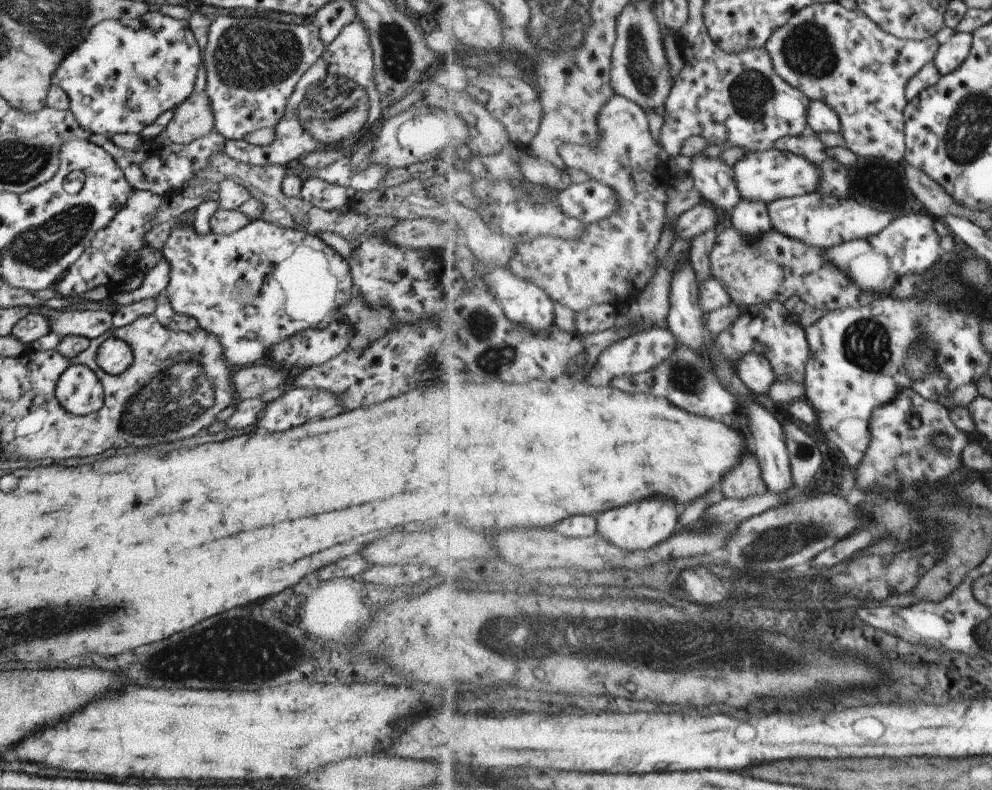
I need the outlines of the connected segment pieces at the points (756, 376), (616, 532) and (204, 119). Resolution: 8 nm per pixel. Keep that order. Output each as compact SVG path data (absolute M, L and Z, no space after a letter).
M747 353L737 364L740 379L757 396L769 394L778 379L774 366L767 358L757 353Z
M653 498L637 504L629 504L597 518L598 533L611 544L617 545L631 553L635 551L651 551L667 540L680 529L679 514L671 500Z
M205 90L193 91L173 109L171 120L161 130L169 143L189 144L214 131L214 116Z

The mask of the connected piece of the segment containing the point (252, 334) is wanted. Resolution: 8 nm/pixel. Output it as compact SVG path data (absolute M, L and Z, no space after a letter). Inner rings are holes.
M178 217L173 220L175 222L170 226L170 233L162 246L161 258L167 261L169 267L168 283L163 290L163 296L175 314L194 318L199 328L217 339L222 348L222 359L230 364L231 368L246 367L264 361L268 348L285 338L281 334L281 328L287 326L285 322L291 318L283 310L283 300L281 300L283 290L273 278L273 270L277 268L279 262L291 258L291 262L295 264L299 258L307 256L309 252L323 254L325 256L325 282L329 290L333 290L333 280L335 280L333 300L337 298L337 304L347 303L348 300L343 300L343 298L349 299L349 290L354 290L347 260L331 250L317 235L281 228L259 218L249 221L243 228L230 235L218 235L211 231L205 235L199 235L191 225L179 221ZM257 286L259 288L265 286L271 294L271 304L267 306L267 312L259 312L259 306L253 304L251 290Z

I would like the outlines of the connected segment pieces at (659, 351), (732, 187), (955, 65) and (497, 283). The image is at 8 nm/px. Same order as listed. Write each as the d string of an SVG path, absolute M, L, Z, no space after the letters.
M667 326L635 333L626 339L618 340L602 351L585 379L593 382L595 386L607 386L617 377L646 373L667 361L678 346L679 342L676 336Z
M696 156L689 172L702 196L719 210L732 214L742 196L737 188L734 167L705 156Z
M957 32L948 43L942 44L934 63L942 76L955 72L970 55L974 36L972 33Z
M509 266L494 268L483 277L488 290L494 293L508 320L528 328L540 337L549 336L550 331L556 324L556 304L552 297L548 295L548 292L545 292L545 289L532 281L514 275Z

